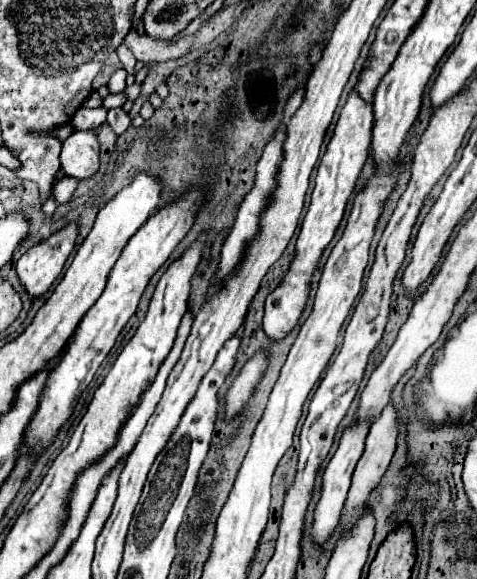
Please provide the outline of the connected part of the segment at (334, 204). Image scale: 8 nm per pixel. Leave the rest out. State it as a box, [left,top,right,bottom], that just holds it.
[263,91,373,341]

